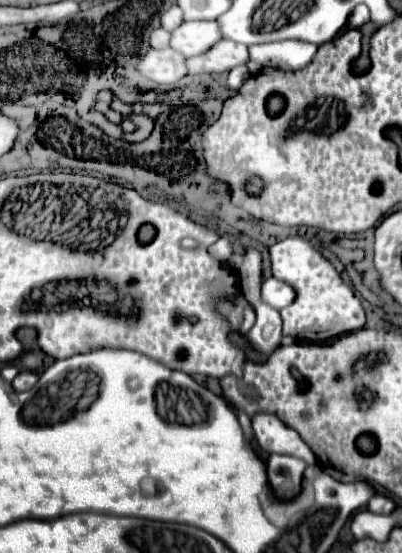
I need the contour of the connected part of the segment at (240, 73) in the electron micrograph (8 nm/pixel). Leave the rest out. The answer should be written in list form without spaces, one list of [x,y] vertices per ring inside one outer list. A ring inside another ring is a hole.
[[[235,67],[231,73],[229,73],[229,79],[227,79],[227,85],[229,85],[229,89],[233,89],[233,91],[237,91],[245,81],[247,81],[247,77],[249,77],[249,71],[247,71],[247,67]]]

